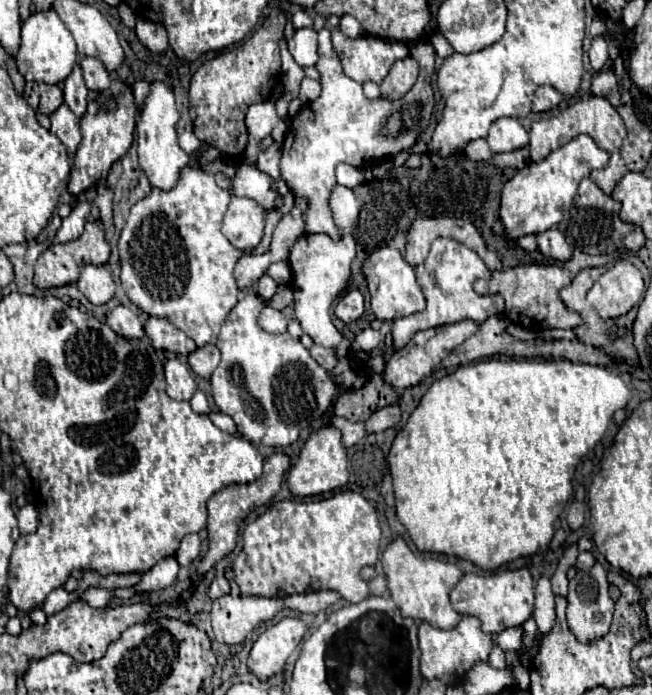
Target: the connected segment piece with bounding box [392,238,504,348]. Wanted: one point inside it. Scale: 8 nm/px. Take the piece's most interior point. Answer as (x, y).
(446, 278)

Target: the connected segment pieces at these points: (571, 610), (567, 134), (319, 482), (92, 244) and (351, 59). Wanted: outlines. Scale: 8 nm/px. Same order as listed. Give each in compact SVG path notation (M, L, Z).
M596 564L588 572L578 572L574 580L570 580L566 600L568 600L568 608L566 608L568 628L578 638L578 642L592 644L594 640L602 638L610 630L614 602L608 596L608 580L606 580L606 570L602 564Z
M590 96L588 100L576 102L574 106L568 106L560 116L548 118L548 120L538 120L532 124L530 130L530 160L538 162L544 160L552 150L560 148L562 144L570 142L578 134L588 134L594 138L594 142L606 150L608 154L618 152L624 138L626 138L626 128L620 118L620 114L610 106L610 102L602 96Z
M324 426L306 440L298 460L290 468L288 488L294 496L314 496L314 494L324 494L324 492L342 488L348 482L348 476L350 476L348 458L346 458L346 450L342 446L340 430L336 430L334 426Z
M87 222L85 230L77 240L52 244L46 252L40 254L38 262L36 262L36 274L34 274L34 286L40 290L46 288L54 288L54 286L66 286L78 280L82 266L87 264L106 264L110 256L110 246L104 240L104 230L102 230L102 222Z
M332 30L332 42L342 60L344 72L356 82L374 80L380 84L386 78L390 66L396 60L408 56L406 44L386 44L384 40L372 36L348 38L340 30Z

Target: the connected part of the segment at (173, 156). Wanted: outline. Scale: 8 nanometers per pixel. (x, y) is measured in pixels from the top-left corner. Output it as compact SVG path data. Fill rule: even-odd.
M154 82L150 86L150 96L146 98L146 104L142 108L140 120L138 120L138 164L140 168L146 172L152 188L158 190L170 190L174 188L174 184L178 184L178 176L182 172L182 168L186 166L194 166L198 170L204 172L224 172L228 178L232 178L236 174L236 164L224 162L224 160L214 160L210 164L194 164L190 162L188 154L178 146L176 140L176 122L178 122L178 110L176 110L176 100L174 94L168 86L164 86L162 82Z

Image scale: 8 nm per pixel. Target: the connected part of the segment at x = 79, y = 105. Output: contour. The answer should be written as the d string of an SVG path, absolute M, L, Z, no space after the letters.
M76 66L72 70L72 74L66 78L64 82L64 102L70 106L70 110L80 118L86 112L86 104L88 104L88 88L84 84L82 78L82 70L80 66Z

